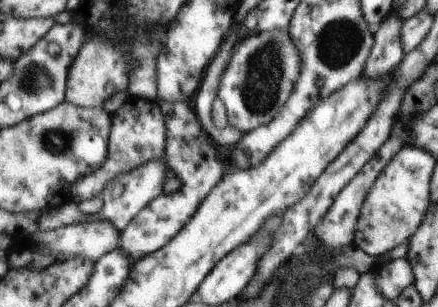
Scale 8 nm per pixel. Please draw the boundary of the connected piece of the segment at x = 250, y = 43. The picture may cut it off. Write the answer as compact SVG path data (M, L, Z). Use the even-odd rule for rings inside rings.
M284 30L243 33L240 40L228 68L222 72L217 97L226 107L228 126L246 133L270 124L280 114L300 76L300 54Z

